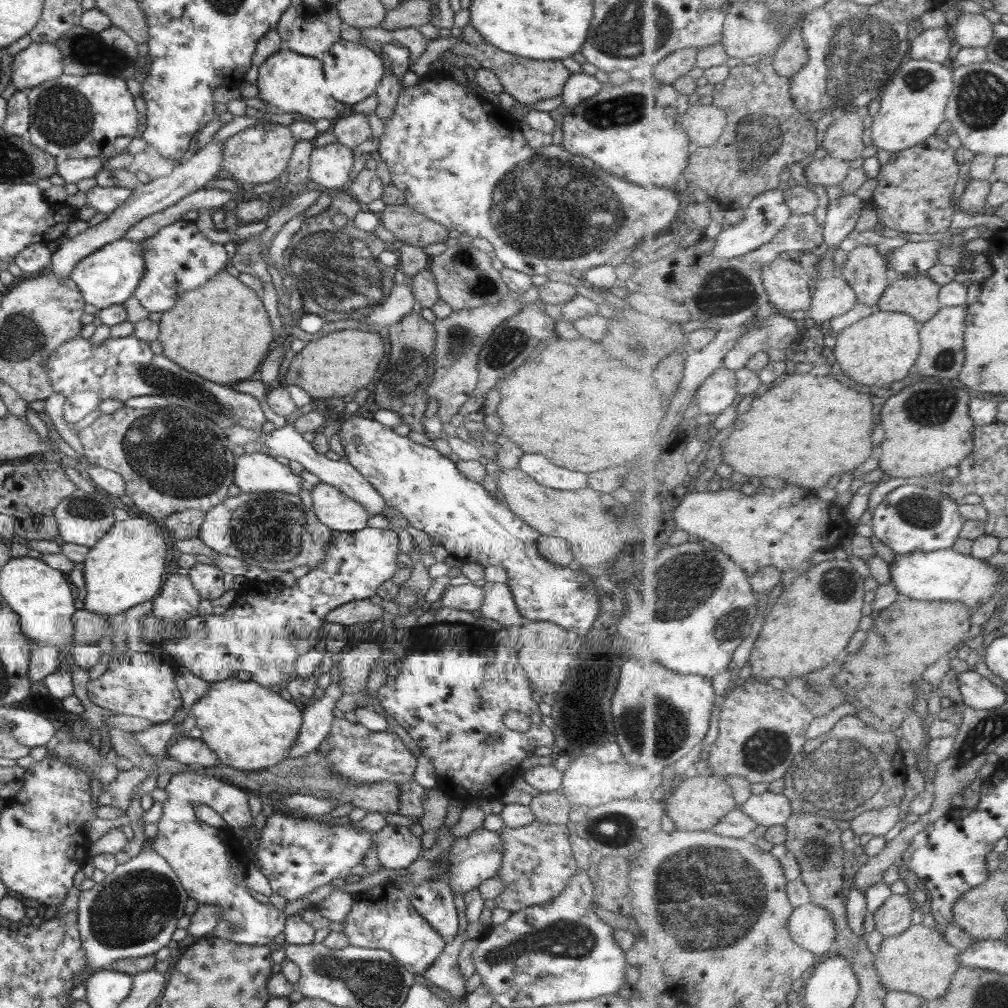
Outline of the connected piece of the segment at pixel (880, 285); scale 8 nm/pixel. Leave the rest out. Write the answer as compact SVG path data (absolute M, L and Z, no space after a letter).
M859 245L853 248L843 264L842 276L854 287L858 297L858 303L877 306L888 286L894 280L894 275L889 271L887 257L882 256L876 247Z

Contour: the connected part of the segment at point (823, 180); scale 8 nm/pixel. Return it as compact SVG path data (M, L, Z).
M829 155L821 159L810 159L804 163L804 173L813 185L823 187L840 186L850 173L849 161L839 160Z

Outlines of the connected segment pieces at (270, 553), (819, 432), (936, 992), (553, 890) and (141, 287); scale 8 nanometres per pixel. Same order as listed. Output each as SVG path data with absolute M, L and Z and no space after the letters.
M246 492L233 497L228 496L223 502L206 510L197 537L217 555L238 558L248 567L259 566L265 576L269 576L290 571L294 566L305 565L309 569L314 569L320 565L331 533L330 528L319 522L312 509L304 508L298 495L285 492Z
M795 374L788 377L783 377L776 383L769 386L768 391L763 394L759 394L758 398L755 398L750 406L750 409L743 415L738 415L734 420L734 429L726 437L726 439L720 444L720 451L722 454L722 461L724 464L731 466L735 471L740 472L748 477L756 476L757 478L767 478L767 476L780 478L786 483L799 485L807 490L816 490L826 486L827 482L831 480L831 476L840 475L843 472L850 472L855 470L857 466L861 466L863 462L867 462L873 454L873 446L865 446L865 438L869 442L869 436L875 432L875 418L873 418L873 402L869 400L867 394L861 394L855 390L854 385L851 384L851 388L843 386L843 384L849 384L846 380L835 378L834 376L818 376L809 374Z
M920 923L911 926L907 934L885 937L874 956L874 963L886 992L913 993L934 1003L948 993L950 982L962 966L958 959L960 954L961 949L949 944L942 930Z
M533 821L520 828L507 828L503 825L496 834L503 846L503 858L496 874L503 883L503 888L494 898L495 907L513 913L539 906L555 898L575 875L576 863L568 840L569 831L565 825L547 825Z
M183 220L162 226L151 237L144 239L142 259L144 273L133 296L149 313L171 310L180 294L199 288L229 264L222 245L207 240L198 232L195 222Z

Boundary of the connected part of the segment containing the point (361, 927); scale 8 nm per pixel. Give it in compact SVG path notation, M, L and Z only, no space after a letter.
M387 881L351 895L351 906L341 922L349 946L386 950L412 975L421 975L445 947L445 941L409 902L408 890L399 884Z

